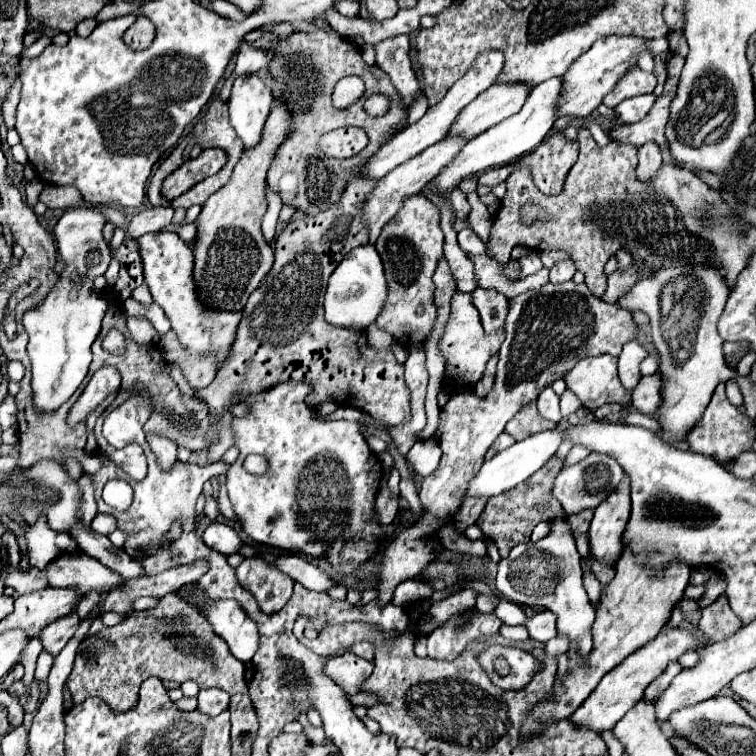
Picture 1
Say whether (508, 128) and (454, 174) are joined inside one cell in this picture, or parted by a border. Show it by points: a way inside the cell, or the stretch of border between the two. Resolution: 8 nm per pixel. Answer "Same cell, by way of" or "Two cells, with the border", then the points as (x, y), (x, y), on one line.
Same cell, by way of (480, 150)

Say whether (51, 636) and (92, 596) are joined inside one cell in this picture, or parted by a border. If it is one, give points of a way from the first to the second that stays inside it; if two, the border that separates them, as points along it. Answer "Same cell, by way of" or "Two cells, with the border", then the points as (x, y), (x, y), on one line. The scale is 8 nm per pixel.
Two cells, with the border (75, 609), (76, 613), (79, 615), (79, 618), (82, 621)

